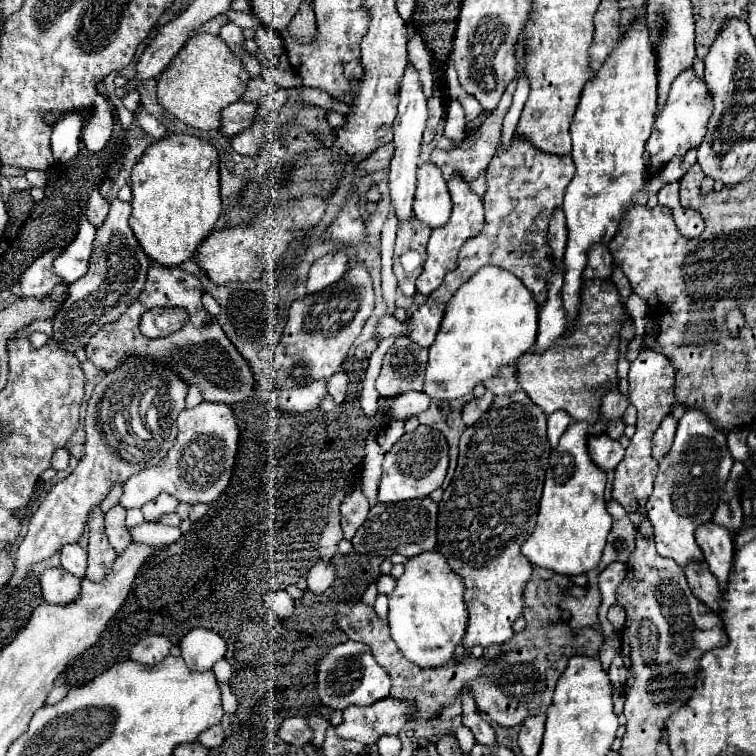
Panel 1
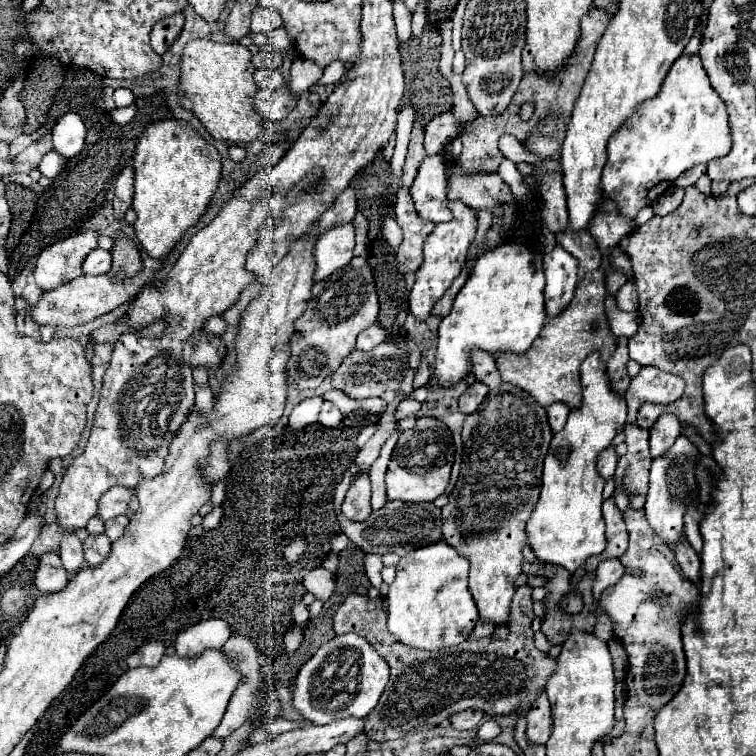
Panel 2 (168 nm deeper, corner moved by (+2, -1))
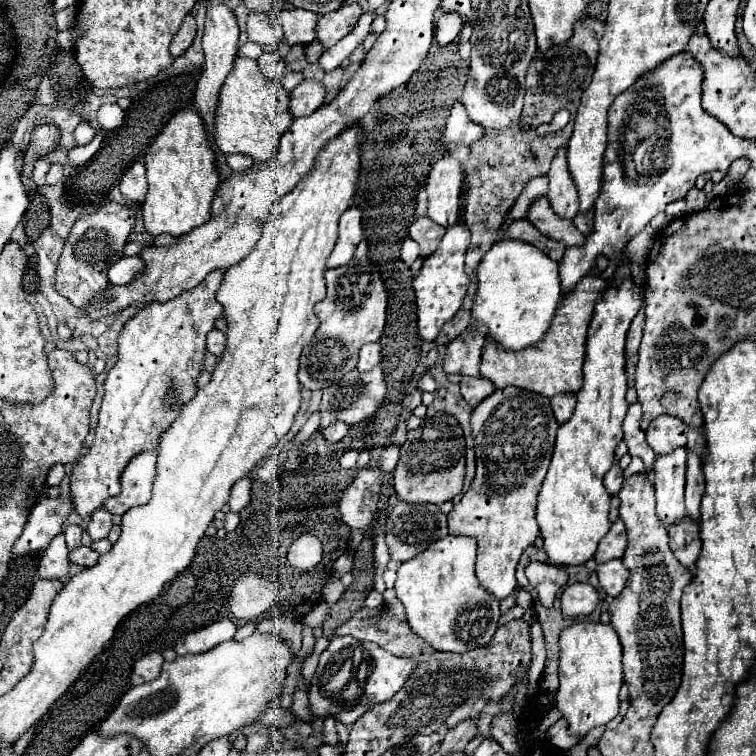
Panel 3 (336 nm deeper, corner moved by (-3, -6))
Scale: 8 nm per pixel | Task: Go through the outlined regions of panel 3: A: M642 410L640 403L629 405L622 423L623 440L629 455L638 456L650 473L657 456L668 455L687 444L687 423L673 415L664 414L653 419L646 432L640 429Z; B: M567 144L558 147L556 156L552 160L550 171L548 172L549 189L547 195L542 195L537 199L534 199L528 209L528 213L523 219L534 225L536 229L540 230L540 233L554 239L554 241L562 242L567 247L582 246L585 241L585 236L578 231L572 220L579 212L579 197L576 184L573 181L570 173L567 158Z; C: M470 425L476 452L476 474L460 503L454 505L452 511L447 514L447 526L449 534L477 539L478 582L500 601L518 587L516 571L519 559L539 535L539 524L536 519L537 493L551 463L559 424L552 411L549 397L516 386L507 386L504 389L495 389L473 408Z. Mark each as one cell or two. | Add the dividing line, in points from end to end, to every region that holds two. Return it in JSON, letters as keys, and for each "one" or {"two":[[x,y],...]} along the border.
{"A":{"two":[[645,432],[645,440],[656,456]]},"B":{"two":[[547,195],[551,208],[560,217],[570,220]]},"C":"one"}

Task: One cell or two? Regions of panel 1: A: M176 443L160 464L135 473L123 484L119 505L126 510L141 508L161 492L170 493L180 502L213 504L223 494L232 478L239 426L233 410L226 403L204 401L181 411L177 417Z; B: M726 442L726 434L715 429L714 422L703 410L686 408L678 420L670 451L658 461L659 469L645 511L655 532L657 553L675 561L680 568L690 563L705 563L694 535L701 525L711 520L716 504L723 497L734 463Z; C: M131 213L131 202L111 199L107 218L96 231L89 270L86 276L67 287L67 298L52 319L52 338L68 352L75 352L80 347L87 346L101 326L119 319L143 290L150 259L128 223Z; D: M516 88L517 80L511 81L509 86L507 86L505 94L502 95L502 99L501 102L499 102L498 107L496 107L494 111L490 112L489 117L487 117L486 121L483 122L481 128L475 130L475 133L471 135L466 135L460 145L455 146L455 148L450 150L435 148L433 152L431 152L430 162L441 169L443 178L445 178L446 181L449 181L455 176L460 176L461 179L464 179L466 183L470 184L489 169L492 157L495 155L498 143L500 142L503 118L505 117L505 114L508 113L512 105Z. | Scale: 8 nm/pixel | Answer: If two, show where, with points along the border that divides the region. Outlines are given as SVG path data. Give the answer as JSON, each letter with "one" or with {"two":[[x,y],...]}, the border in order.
{"A":"one","B":"one","C":"one","D":"one"}

